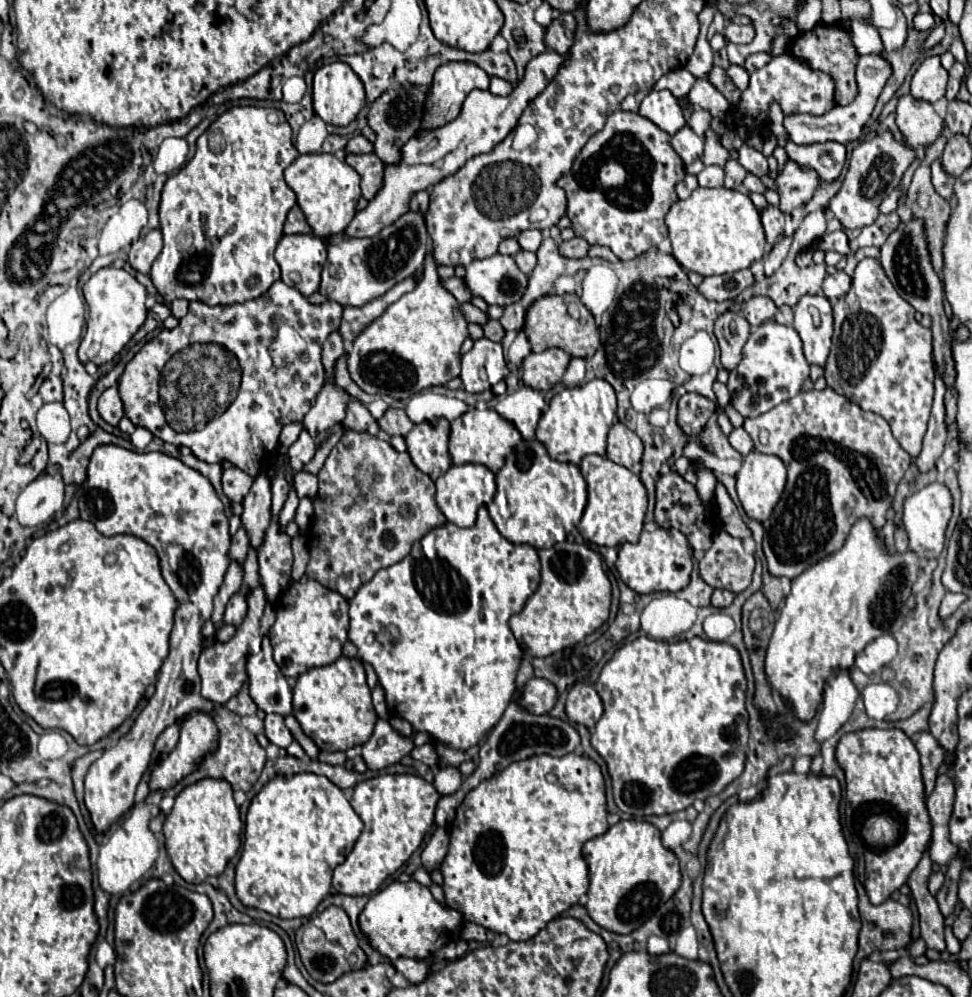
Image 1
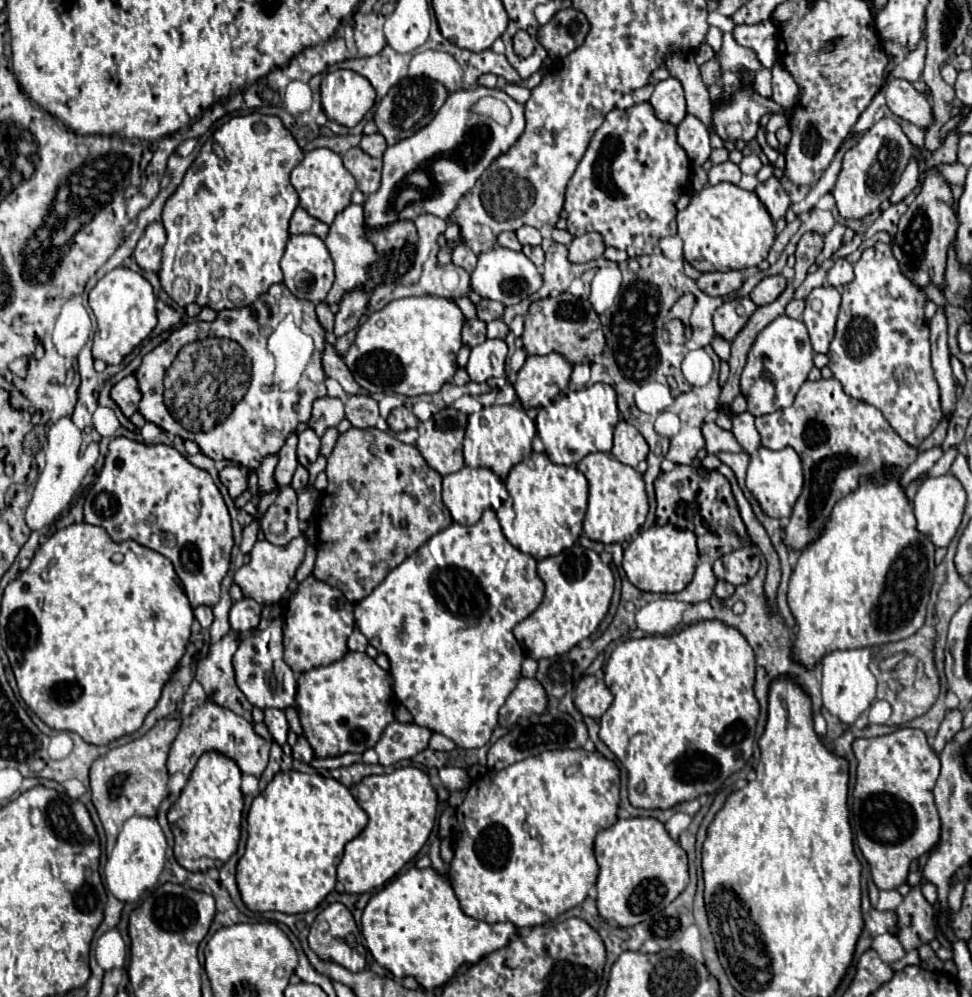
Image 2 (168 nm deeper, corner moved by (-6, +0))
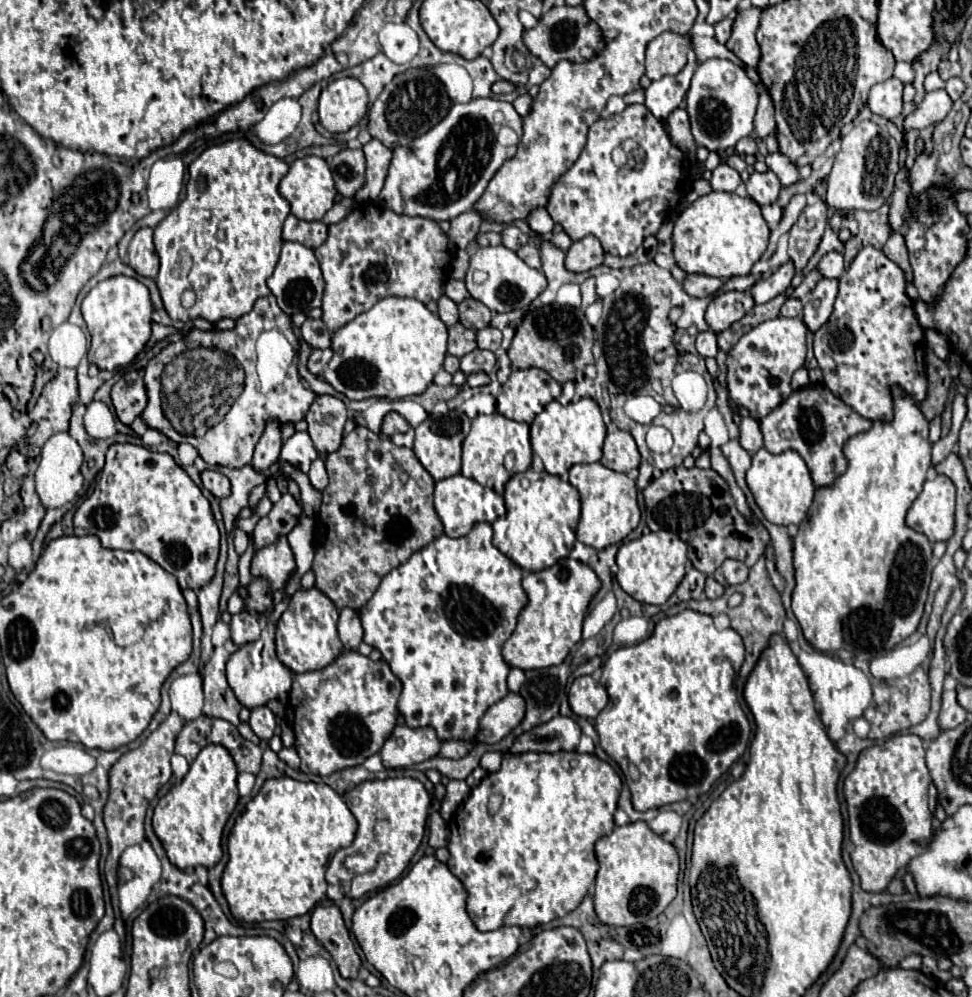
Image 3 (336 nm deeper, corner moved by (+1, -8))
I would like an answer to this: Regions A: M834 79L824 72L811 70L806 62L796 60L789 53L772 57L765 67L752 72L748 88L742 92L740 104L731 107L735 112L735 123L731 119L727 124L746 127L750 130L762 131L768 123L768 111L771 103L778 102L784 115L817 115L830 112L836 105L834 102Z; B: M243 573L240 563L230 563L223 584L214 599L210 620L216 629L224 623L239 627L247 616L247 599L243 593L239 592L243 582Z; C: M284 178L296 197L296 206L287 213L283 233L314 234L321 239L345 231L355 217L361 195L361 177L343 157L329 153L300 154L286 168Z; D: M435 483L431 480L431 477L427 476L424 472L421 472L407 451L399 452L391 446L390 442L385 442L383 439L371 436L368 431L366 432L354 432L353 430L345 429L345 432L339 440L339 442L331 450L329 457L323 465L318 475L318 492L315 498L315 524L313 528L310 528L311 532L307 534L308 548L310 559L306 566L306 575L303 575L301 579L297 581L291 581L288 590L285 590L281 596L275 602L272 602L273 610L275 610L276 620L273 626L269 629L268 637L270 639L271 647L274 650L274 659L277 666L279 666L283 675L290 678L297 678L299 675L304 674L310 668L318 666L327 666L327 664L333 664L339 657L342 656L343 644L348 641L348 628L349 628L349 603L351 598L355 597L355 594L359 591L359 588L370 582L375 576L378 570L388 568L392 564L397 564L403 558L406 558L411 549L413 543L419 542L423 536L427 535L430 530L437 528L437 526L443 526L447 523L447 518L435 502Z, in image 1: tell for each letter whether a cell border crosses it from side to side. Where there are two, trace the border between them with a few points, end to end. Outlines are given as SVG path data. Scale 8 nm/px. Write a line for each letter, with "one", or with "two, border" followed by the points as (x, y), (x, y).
A: one
B: two, border (238, 592), (225, 604), (221, 619), (224, 622)
C: two, border (296, 205), (305, 219), (313, 233)
D: two, border (306, 575), (316, 579), (324, 587), (329, 587), (348, 600)

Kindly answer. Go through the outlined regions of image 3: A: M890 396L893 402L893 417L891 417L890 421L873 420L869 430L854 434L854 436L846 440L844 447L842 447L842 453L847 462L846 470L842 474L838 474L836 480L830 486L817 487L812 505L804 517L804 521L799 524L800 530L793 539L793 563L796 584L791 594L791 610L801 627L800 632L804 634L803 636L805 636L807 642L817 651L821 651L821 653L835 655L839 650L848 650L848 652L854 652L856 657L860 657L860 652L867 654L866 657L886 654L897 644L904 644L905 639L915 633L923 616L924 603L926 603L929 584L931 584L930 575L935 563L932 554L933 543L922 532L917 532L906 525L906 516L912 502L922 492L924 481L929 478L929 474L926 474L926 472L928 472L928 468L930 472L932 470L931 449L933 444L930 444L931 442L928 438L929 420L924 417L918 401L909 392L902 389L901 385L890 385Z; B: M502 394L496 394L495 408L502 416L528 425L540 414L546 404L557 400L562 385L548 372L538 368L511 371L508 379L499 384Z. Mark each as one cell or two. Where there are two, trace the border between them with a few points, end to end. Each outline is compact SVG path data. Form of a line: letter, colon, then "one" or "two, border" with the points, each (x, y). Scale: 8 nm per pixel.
A: one
B: one

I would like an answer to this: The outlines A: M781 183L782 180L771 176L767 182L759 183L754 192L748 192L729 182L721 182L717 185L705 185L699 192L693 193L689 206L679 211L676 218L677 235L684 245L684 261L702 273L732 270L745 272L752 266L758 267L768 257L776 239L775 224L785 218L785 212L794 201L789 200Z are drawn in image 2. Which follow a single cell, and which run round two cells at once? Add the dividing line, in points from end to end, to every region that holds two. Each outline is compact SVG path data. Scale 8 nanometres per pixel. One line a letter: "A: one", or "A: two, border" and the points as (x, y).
A: two, border (754, 191), (765, 208), (774, 224)

